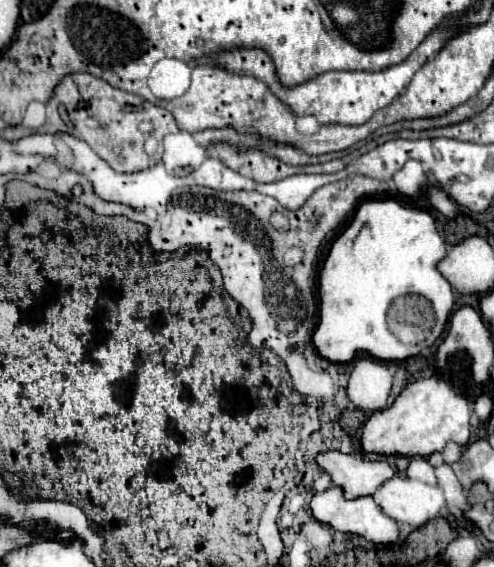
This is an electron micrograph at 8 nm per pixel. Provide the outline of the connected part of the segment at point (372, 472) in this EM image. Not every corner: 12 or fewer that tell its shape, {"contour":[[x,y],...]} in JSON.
{"contour":[[328,450],[316,462],[346,498],[392,478],[386,460]]}

